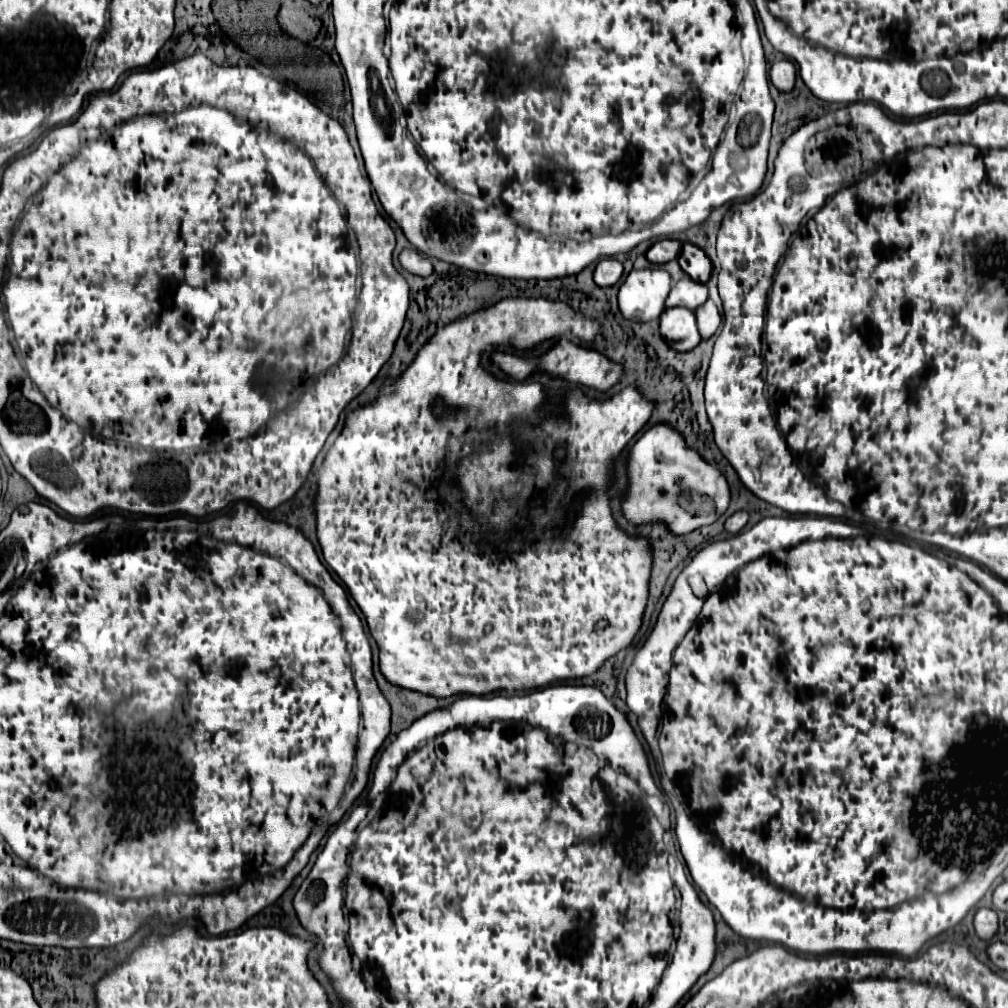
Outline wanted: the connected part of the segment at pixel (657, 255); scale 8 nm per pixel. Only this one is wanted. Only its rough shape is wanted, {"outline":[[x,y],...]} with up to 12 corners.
{"outline":[[660,240],[646,252],[652,264],[678,258],[682,242]]}

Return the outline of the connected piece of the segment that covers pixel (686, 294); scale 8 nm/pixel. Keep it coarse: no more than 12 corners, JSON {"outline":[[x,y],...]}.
{"outline":[[684,276],[666,306],[696,310],[708,300],[708,286]]}

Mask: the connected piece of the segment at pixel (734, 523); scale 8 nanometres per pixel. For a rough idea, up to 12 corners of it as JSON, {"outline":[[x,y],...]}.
{"outline":[[736,512],[726,520],[726,530],[738,534],[748,522],[748,512]]}

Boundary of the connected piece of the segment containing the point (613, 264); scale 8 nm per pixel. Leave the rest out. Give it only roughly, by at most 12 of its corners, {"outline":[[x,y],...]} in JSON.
{"outline":[[604,258],[596,264],[594,282],[614,286],[622,276],[622,262]]}

